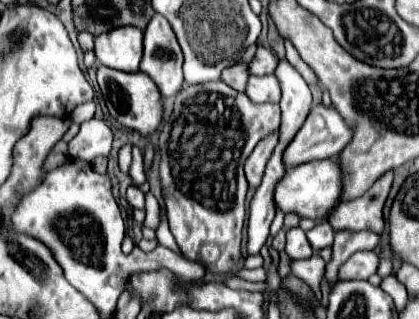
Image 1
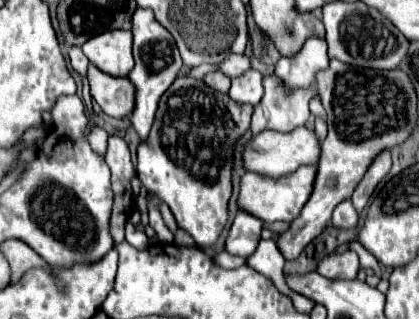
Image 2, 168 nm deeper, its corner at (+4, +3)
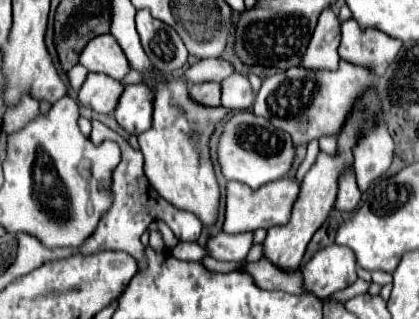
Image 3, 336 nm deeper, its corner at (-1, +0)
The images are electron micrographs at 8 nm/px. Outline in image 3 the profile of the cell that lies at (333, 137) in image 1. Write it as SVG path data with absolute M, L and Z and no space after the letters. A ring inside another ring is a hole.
M236 111L224 121L218 143L218 165L226 181L240 181L250 189L258 189L270 181L284 177L294 161L294 155L296 151L290 137L252 111Z

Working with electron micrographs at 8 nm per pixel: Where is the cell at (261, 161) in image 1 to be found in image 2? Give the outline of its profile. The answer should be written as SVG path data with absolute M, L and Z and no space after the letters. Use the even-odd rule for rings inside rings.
M271 74L263 80L265 96L255 106L251 120L251 134L259 134L259 130L277 130L289 132L297 126L305 126L309 118L309 100L317 94L317 88L295 90L293 94L285 94L281 82Z

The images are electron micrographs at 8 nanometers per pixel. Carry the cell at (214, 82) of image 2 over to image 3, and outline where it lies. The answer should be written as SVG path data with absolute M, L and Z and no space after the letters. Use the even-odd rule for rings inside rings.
M198 83L190 87L190 97L198 101L198 105L220 105L220 83Z

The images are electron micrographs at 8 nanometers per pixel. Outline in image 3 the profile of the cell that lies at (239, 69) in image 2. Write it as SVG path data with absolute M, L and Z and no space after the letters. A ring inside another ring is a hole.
M200 59L184 71L184 81L188 85L204 81L222 81L230 73L234 73L234 67L224 59Z

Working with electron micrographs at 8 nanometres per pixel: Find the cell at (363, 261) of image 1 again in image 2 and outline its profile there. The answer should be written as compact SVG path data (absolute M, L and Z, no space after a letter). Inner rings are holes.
M353 250L343 254L329 254L319 262L317 272L331 280L353 280L359 272L359 256Z

